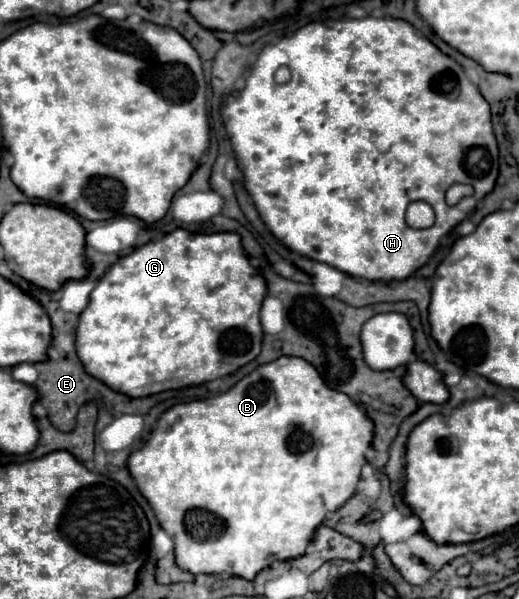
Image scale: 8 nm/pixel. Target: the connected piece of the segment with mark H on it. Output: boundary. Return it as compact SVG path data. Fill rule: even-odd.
M343 17L341 19L328 19L327 22L313 22L303 28L299 28L293 36L279 40L273 46L263 48L259 54L257 62L251 68L251 76L247 78L245 90L233 98L227 98L227 106L221 110L227 134L229 134L229 120L231 120L231 146L235 152L235 158L239 162L239 168L245 176L245 188L251 194L261 220L267 224L267 228L273 232L277 240L281 240L285 246L291 250L299 252L301 256L307 256L311 260L319 260L325 264L331 264L333 268L339 268L341 272L355 276L355 278L365 278L371 282L393 282L393 280L405 280L413 272L417 272L429 256L437 250L439 240L453 230L469 212L475 210L477 202L483 200L495 186L497 172L499 172L499 154L497 154L497 142L493 136L491 128L491 110L487 100L481 96L479 88L465 76L463 68L445 56L431 40L427 40L417 28L413 28L405 20L397 18L367 18L354 19ZM279 66L289 66L291 70L291 80L287 84L277 84L273 74ZM453 184L471 184L475 188L475 194L471 198L463 198L457 206L449 206L445 202L445 192ZM413 200L423 200L433 206L435 210L435 224L433 228L425 230L415 230L407 226L405 222L405 210Z

